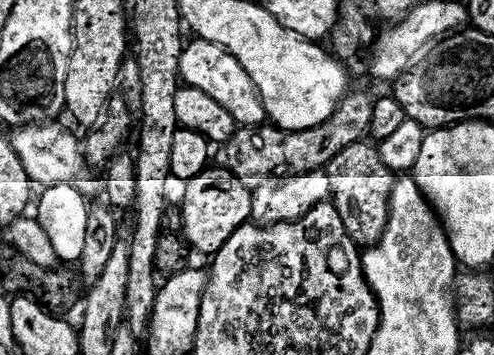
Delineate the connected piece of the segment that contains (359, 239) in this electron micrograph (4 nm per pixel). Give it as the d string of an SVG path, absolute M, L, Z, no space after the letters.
M362 140L351 144L351 148L343 148L343 152L329 162L327 173L333 189L333 207L339 212L353 241L358 244L380 242L389 223L389 201L395 174L381 163L378 147Z

